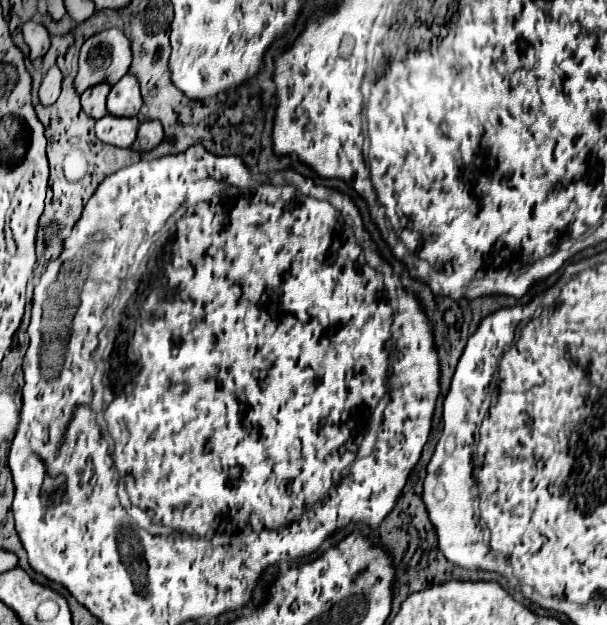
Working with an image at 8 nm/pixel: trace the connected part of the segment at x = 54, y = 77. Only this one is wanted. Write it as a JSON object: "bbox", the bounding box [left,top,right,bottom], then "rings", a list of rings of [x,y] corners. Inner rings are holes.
{"bbox":[38,66,62,106],"rings":[[[52,66],[52,68],[46,72],[46,76],[44,76],[42,84],[40,84],[40,92],[38,92],[40,102],[42,102],[44,106],[54,104],[54,102],[58,100],[58,96],[60,96],[60,86],[62,86],[62,74],[60,74],[58,66]]]}

